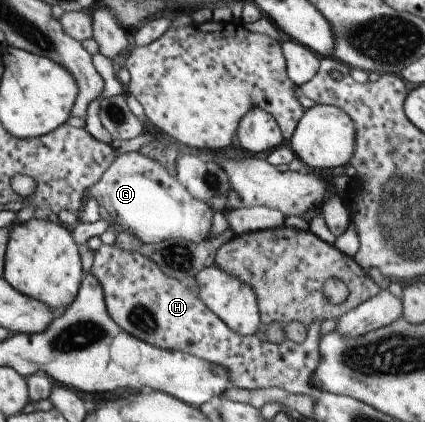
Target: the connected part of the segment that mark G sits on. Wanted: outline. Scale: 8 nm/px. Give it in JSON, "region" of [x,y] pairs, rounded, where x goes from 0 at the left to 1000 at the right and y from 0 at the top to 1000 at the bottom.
{"region":[[[325,360],[275,367],[264,391],[240,412],[235,429],[207,448],[202,474],[209,467],[226,472],[231,486],[254,500],[266,524],[289,538],[289,547],[315,552],[334,576],[372,576],[409,564],[475,576],[496,566],[489,552],[499,547],[499,519],[511,512],[492,481],[447,462],[433,438],[402,419],[376,382],[362,382]]]}

